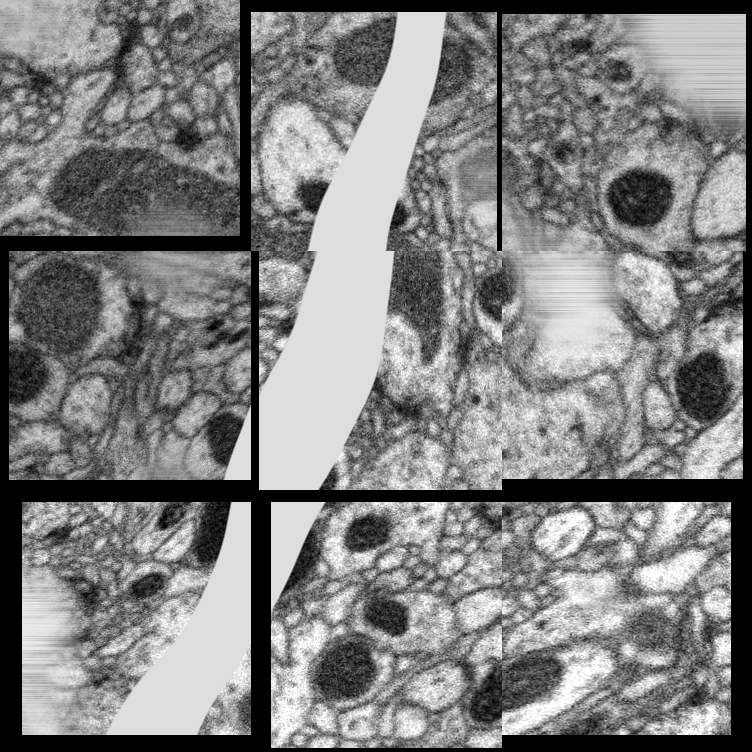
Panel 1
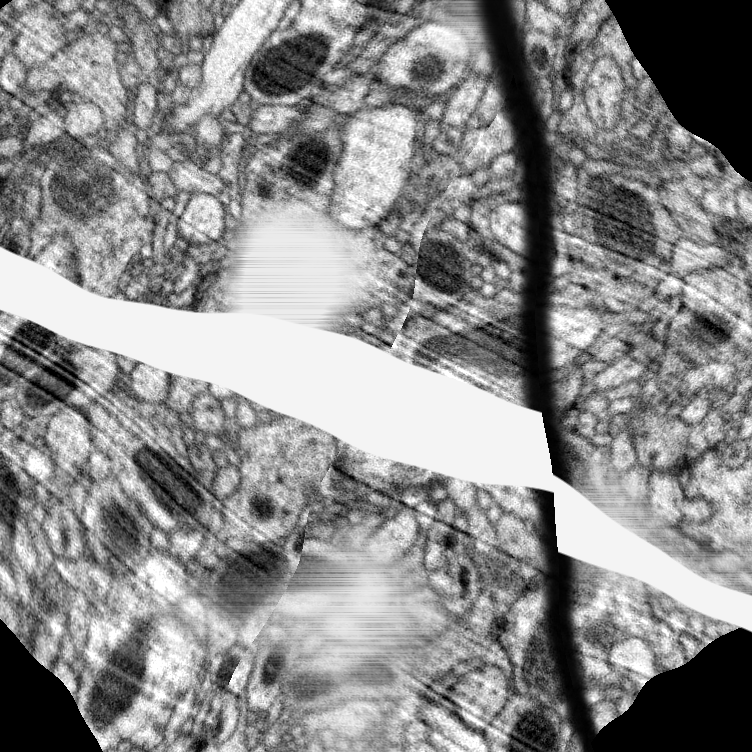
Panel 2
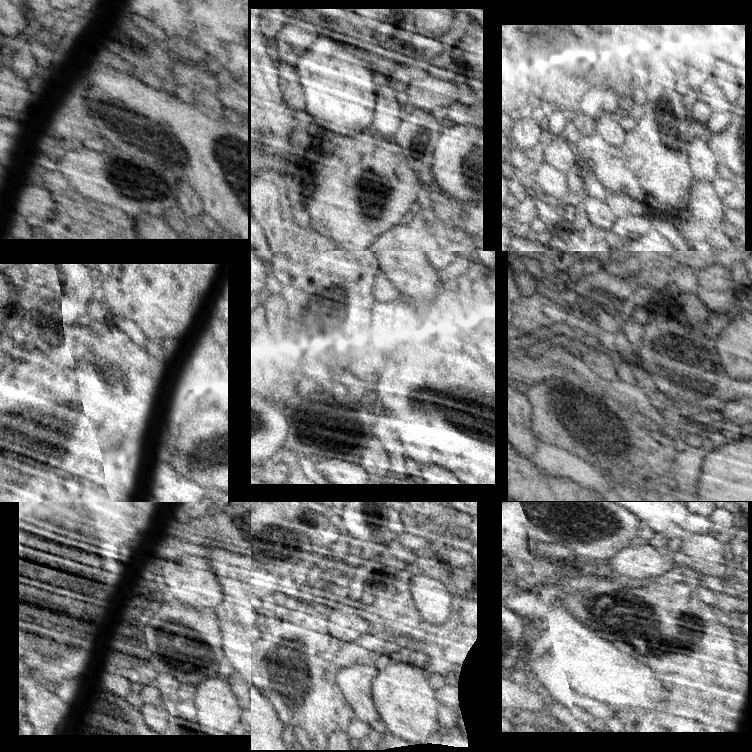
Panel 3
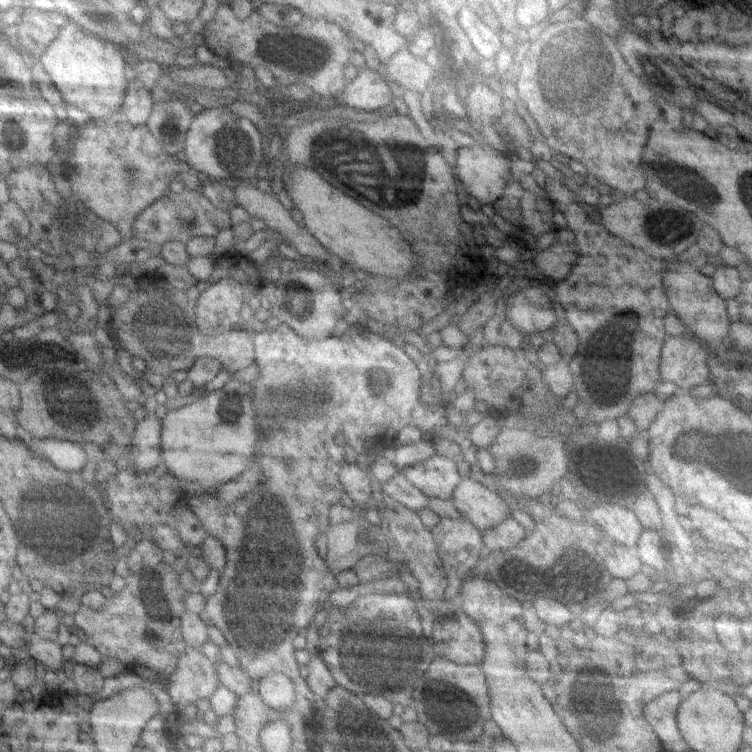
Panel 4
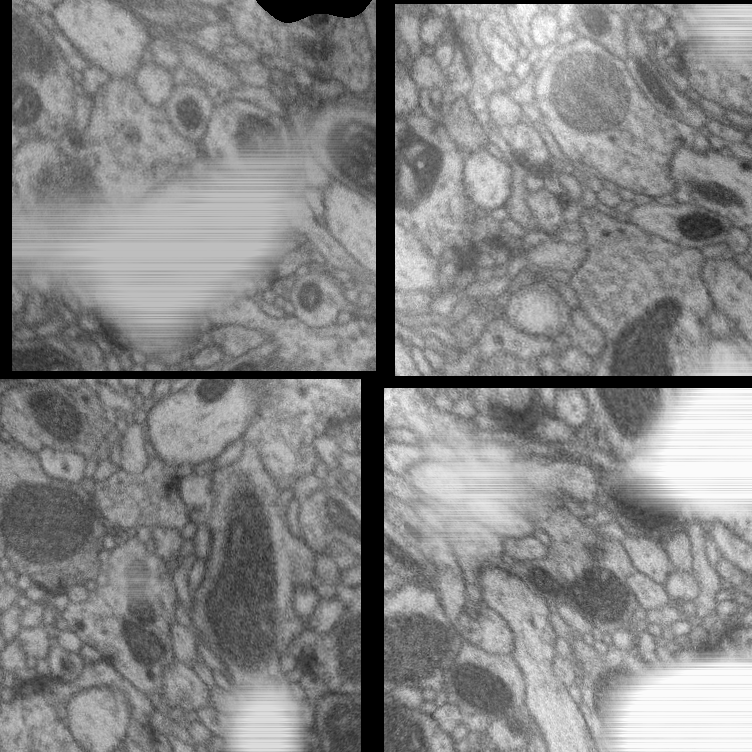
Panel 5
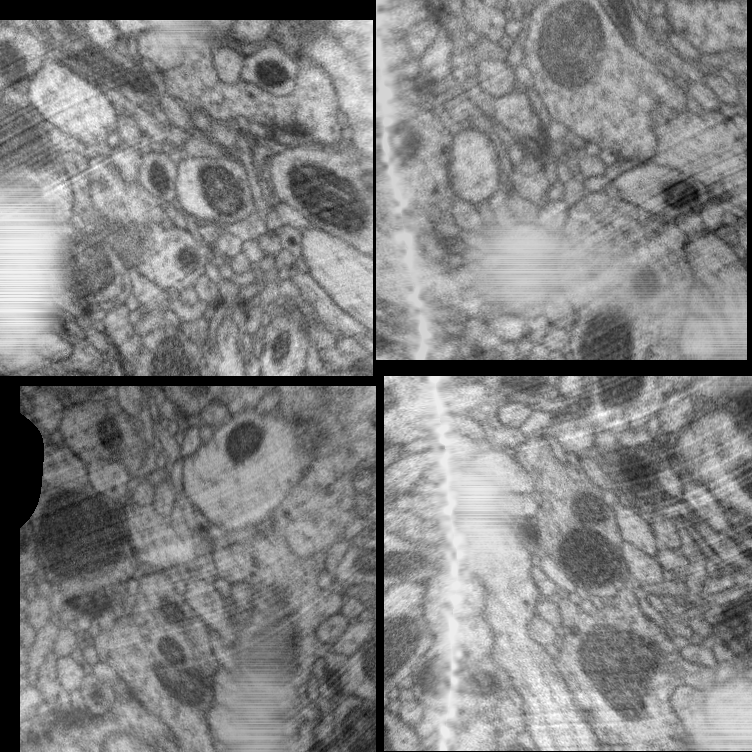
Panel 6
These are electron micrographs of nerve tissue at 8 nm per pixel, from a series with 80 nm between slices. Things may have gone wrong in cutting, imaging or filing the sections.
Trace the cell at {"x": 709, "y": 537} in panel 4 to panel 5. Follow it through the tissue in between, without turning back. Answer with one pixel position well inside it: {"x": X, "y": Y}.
{"x": 734, "y": 549}

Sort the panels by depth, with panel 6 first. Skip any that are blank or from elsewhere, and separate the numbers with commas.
6, 5, 4, 3, 2, 1

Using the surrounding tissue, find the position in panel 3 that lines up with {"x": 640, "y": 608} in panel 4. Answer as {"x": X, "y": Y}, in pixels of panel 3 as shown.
{"x": 339, "y": 575}

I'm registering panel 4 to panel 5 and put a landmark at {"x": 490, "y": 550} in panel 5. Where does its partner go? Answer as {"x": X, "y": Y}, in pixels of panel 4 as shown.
{"x": 468, "y": 543}

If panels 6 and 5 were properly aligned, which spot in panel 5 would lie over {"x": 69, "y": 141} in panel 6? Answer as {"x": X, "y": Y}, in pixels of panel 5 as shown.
{"x": 86, "y": 60}

